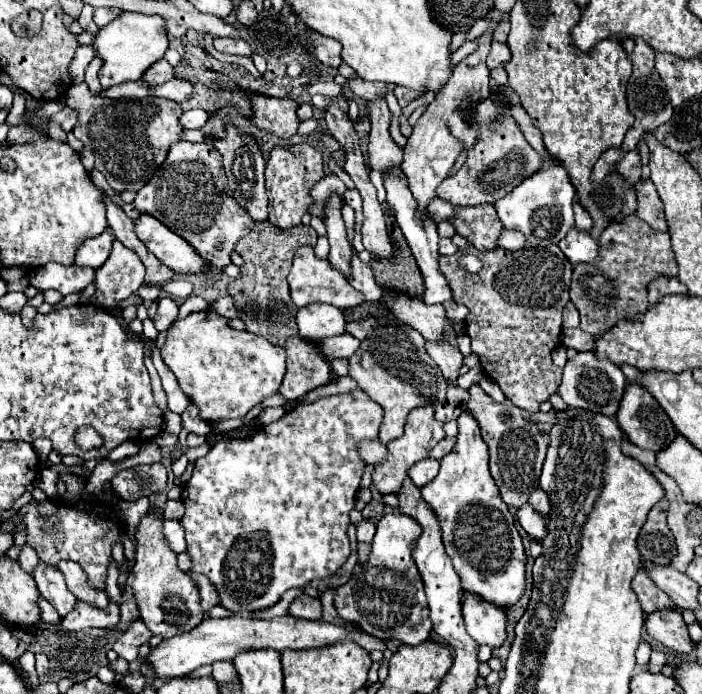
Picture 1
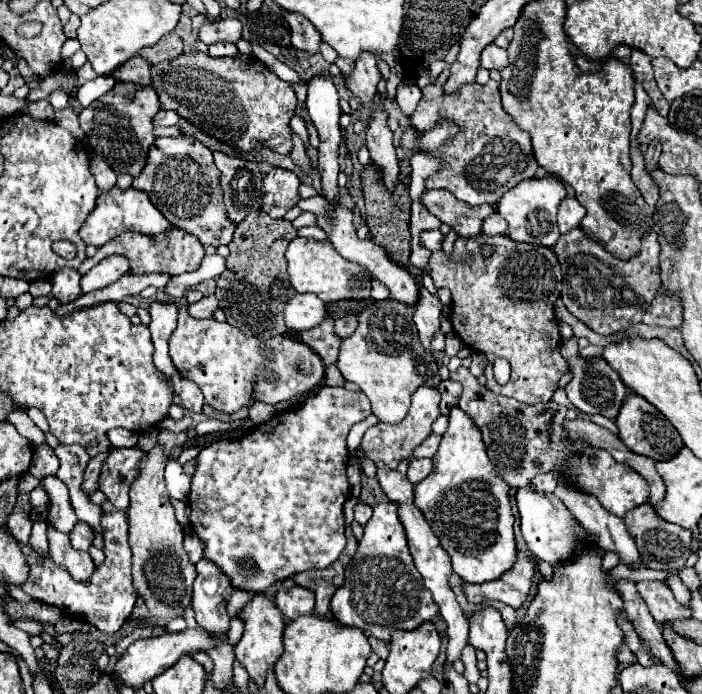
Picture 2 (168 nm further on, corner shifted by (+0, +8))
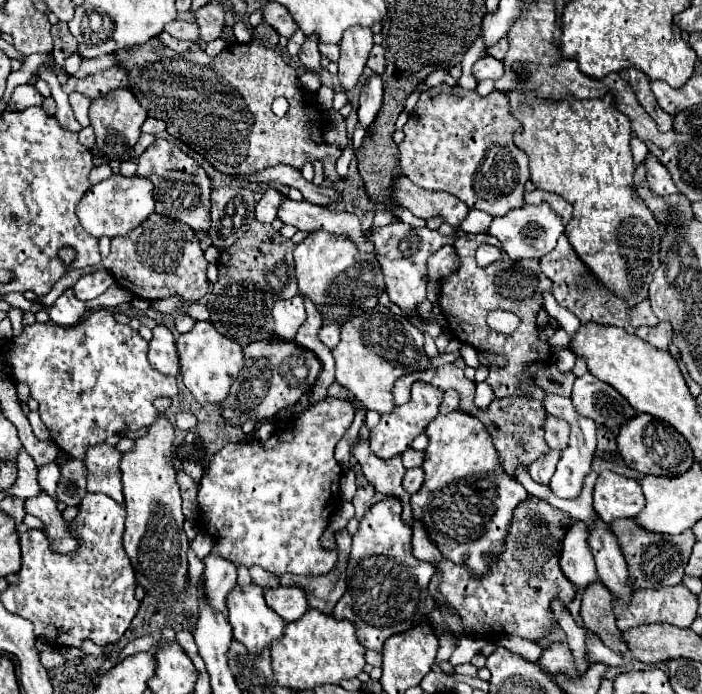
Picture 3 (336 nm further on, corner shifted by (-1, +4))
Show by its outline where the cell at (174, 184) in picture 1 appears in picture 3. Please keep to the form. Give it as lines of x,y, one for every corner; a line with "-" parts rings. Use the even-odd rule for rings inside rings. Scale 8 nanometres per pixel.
157,139
137,157
139,169
137,177
149,179
153,183
155,211
159,215
177,219
189,225
193,231
207,235
209,233
209,207
211,207
211,179
205,169
185,153
177,143
167,139

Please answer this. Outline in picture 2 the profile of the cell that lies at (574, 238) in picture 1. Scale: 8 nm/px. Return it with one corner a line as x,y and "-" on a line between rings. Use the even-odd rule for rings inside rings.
564,197
560,201
560,207
558,207
558,227
560,227
560,233
578,227
584,215
586,215
586,209
574,197

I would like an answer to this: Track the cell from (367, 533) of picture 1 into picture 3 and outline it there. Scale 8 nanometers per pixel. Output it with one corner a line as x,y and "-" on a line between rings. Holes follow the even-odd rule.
367,485
365,489
363,489
363,487
357,489
357,493
355,493
355,497
353,497
353,507
355,507
355,517
357,517
357,519
361,519
361,517
365,515
365,511
369,511
373,495
375,495
373,485

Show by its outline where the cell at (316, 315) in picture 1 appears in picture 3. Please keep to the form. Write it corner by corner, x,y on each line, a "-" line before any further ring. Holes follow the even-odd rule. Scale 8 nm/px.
295,295
293,299
277,301
271,309
271,315
275,319
275,335
279,335
287,341
293,341
301,323
305,323
303,297

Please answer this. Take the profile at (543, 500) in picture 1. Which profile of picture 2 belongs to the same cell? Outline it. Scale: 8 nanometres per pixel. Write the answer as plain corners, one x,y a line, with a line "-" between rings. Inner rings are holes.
544,473
544,475
536,475
532,479
532,487
536,491
542,491
542,493
554,493
556,489
556,475
554,473

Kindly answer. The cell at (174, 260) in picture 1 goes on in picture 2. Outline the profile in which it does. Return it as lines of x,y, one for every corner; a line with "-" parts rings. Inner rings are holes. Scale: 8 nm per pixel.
112,187
106,193
98,193
96,207
92,209
88,219
80,227
80,237
84,239
86,245
102,247
104,243
112,241
114,237
118,237
124,231
138,231
138,233
146,233
146,235
156,235
156,233
168,231
170,227
172,225
168,223
168,219
150,203
150,199
148,199
148,195
144,195
144,191
138,191
134,187
128,187
126,191
122,191
120,187

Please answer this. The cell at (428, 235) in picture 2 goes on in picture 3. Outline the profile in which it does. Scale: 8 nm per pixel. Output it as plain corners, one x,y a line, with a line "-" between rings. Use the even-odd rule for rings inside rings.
391,223
381,229
375,229
369,233
369,241
373,241
375,251
379,255
379,263
385,275
387,295
389,299
399,305
409,317
417,317
419,303
425,301
425,289
427,289
427,259
443,245
453,245
457,235
443,237
439,231
431,231
427,227
415,229
407,223

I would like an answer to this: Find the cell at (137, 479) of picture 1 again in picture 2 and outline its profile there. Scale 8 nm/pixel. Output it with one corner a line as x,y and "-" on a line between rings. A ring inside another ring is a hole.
122,447
122,449
110,449
102,473
98,489
106,495
108,501
112,501
120,511
126,511
130,505
128,489
132,485
132,479
136,477
136,463
144,457
144,451
136,447

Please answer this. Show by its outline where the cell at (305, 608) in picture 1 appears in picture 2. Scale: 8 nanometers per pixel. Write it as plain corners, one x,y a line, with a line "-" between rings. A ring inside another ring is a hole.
304,587
278,589
274,601
286,619
298,619
300,615
308,615
314,611
314,595

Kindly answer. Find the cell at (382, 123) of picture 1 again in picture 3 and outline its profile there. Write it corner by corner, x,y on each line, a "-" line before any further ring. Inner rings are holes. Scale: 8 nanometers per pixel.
351,27
349,31
345,31
339,59
339,81
345,91
351,91
359,83
359,77
367,67
371,47
373,47
371,29

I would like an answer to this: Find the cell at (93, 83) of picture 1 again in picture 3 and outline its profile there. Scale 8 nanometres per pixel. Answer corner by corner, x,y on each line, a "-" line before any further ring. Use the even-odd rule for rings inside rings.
75,91
75,93
69,95
69,103
71,103
73,111
75,111
77,121
79,121
79,123
89,123
87,111
89,111
89,107
91,107
91,99
89,99
87,95
81,95
81,93

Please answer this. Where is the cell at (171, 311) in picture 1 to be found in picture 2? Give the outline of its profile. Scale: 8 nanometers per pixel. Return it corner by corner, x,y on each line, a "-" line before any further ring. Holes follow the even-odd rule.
152,303
150,305
150,333
154,343
154,365
158,371
162,371
166,377
172,377
176,373
176,367
168,355
168,339
172,331
176,329
176,307
170,303

